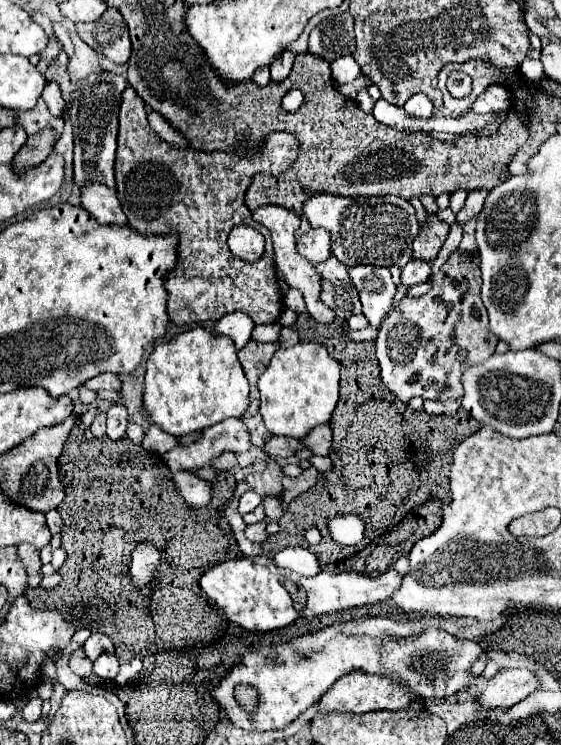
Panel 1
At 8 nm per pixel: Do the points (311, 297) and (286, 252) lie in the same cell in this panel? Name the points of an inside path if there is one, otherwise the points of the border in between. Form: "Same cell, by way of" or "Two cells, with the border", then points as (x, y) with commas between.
Same cell, by way of (300, 271)

